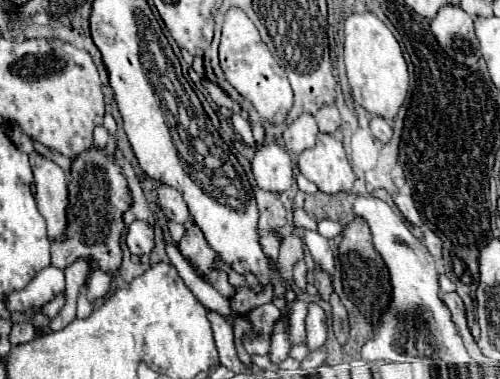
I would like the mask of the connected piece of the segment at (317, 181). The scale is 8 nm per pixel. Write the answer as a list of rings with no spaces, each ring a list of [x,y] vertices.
[[[319,134],[317,144],[299,154],[299,172],[329,196],[349,192],[355,182],[345,148],[333,134]]]

